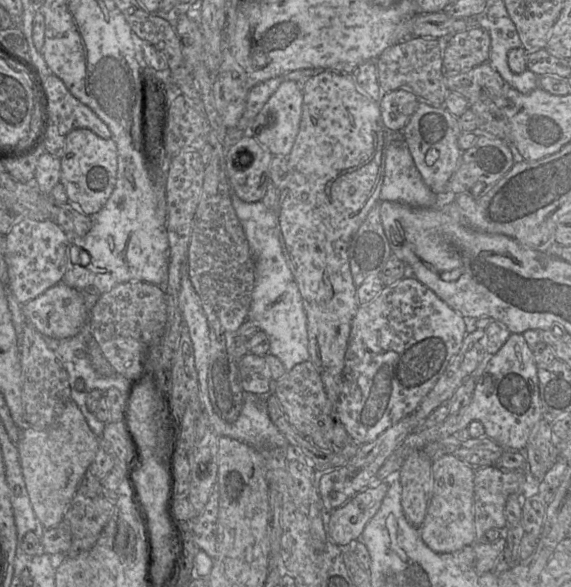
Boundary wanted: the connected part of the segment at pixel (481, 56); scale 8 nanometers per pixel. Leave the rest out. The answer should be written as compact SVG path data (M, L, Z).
M473 26L462 32L451 35L443 43L443 69L446 73L461 73L468 71L489 60L490 36L488 32Z

